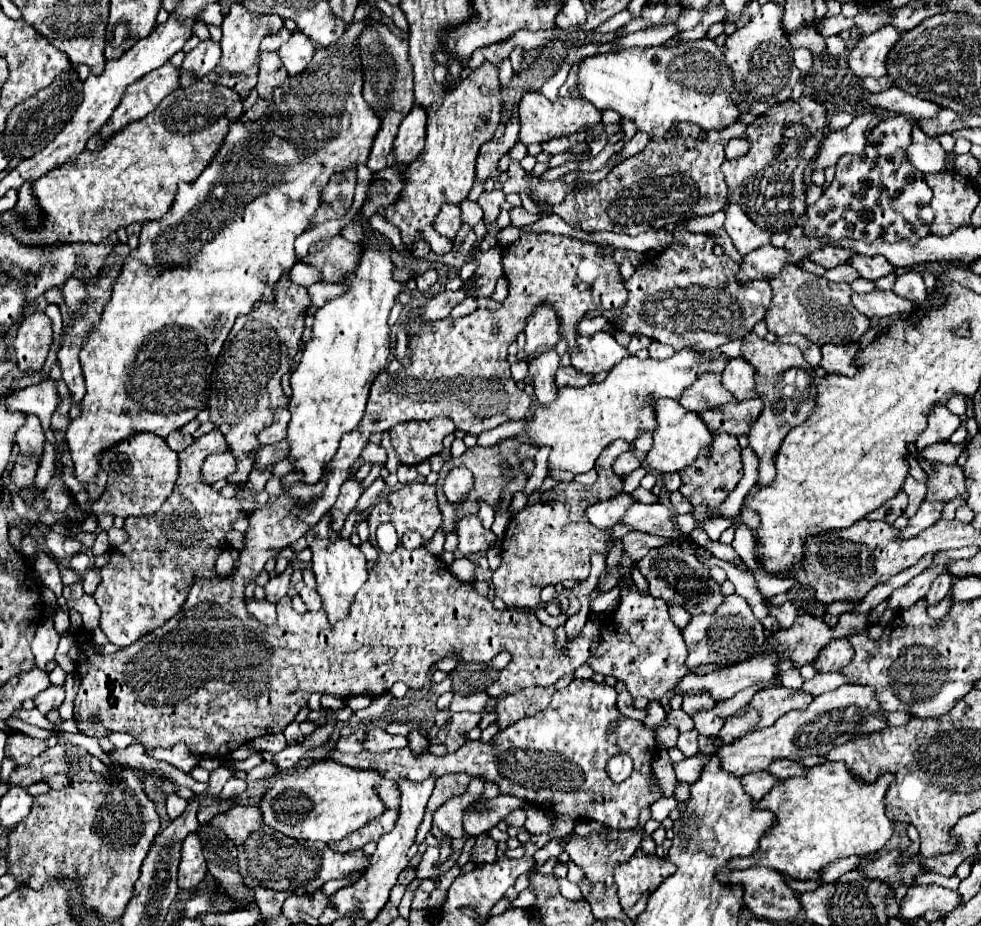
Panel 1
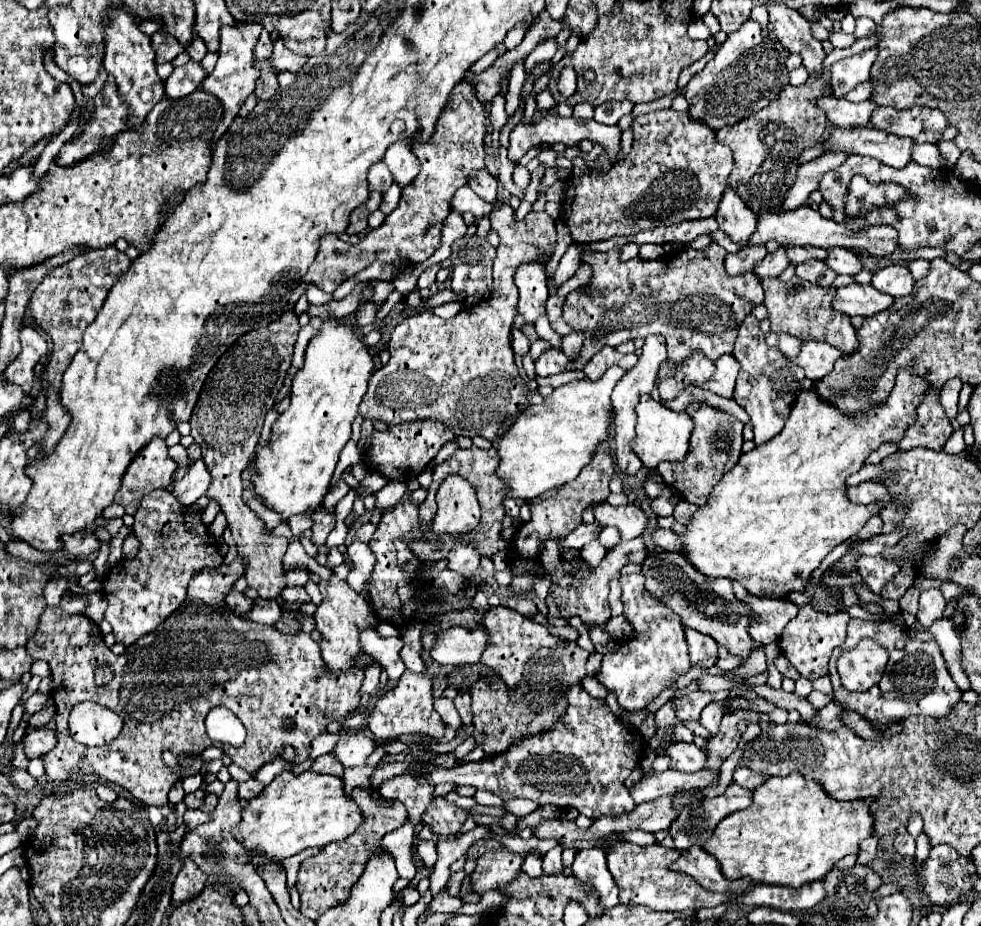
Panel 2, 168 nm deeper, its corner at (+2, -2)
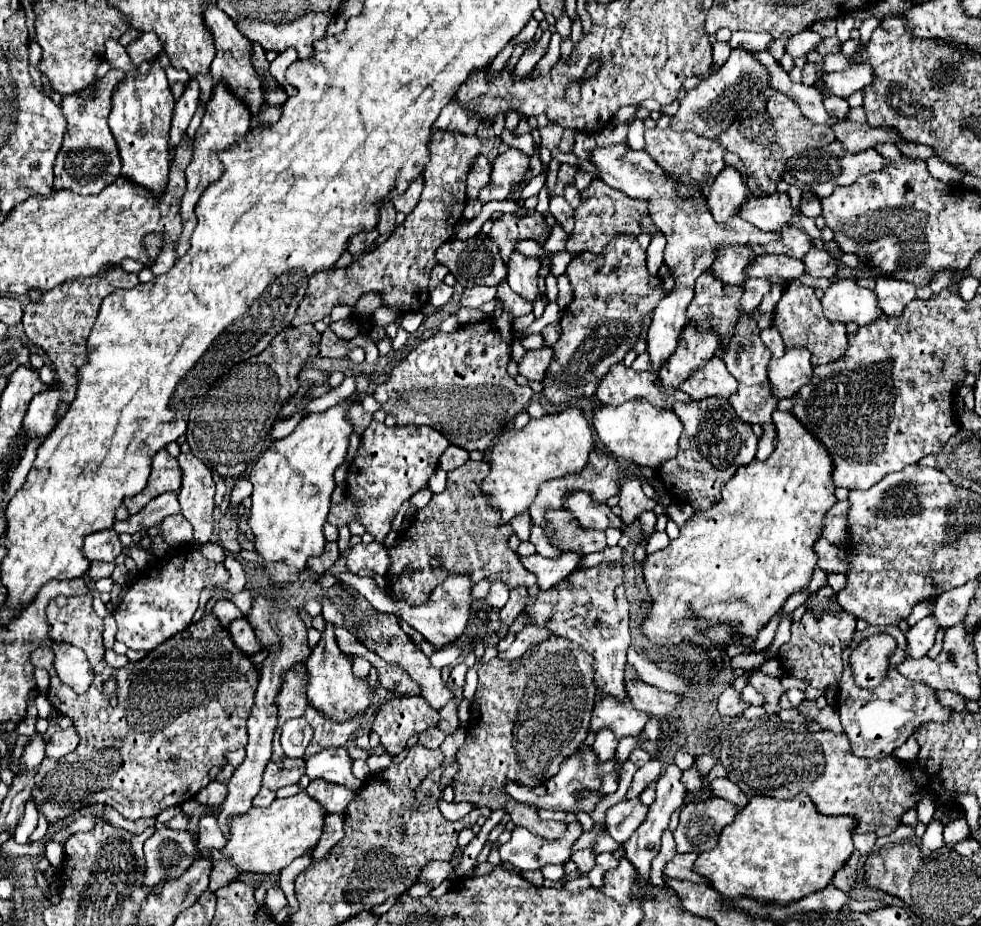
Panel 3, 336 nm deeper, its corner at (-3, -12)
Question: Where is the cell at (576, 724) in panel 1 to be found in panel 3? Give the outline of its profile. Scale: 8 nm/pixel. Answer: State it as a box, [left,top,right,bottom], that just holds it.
[504,745,622,815]

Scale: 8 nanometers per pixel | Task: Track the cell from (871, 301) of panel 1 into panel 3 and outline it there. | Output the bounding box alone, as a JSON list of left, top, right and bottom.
[822,279,884,327]

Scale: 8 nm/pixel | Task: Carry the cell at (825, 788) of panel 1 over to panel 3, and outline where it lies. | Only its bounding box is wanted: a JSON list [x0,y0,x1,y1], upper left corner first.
[694,793,856,905]

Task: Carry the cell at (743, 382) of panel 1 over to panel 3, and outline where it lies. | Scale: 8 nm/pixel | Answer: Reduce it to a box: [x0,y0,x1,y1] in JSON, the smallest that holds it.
[680,357,738,401]

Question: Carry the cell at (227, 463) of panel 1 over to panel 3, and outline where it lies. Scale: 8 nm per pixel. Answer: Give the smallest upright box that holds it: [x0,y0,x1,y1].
[114,491,180,535]

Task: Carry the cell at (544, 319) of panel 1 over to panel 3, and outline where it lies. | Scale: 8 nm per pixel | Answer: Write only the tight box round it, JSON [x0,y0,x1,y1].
[508,253,540,303]

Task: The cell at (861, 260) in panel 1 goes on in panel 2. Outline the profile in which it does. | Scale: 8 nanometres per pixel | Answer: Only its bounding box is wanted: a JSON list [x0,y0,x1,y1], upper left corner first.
[825,247,861,275]

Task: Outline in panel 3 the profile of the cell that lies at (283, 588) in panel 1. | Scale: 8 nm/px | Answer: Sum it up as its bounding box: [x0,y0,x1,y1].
[228,617,260,655]

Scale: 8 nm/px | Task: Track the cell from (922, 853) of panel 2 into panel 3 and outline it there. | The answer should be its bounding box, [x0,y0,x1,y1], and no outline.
[920,819,944,857]

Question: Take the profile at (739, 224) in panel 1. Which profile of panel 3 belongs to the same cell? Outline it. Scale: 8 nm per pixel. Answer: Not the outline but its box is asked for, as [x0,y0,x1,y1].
[710,167,748,225]

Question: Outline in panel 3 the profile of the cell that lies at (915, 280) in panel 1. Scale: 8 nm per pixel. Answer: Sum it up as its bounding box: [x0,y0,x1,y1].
[874,277,916,315]

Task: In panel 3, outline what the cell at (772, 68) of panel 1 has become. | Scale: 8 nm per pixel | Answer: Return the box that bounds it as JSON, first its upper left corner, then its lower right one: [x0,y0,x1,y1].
[670,47,770,139]

